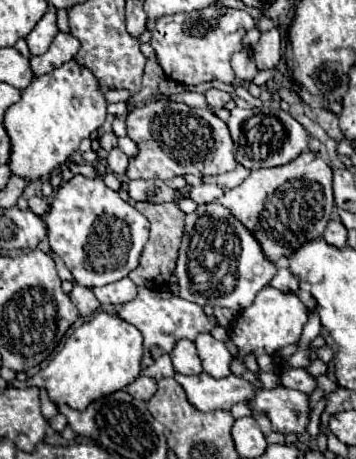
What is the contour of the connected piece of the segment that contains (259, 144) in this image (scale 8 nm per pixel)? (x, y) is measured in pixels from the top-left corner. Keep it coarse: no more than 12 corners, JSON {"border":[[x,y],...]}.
{"border":[[234,107],[236,161],[250,171],[308,149],[308,131],[280,107]]}

